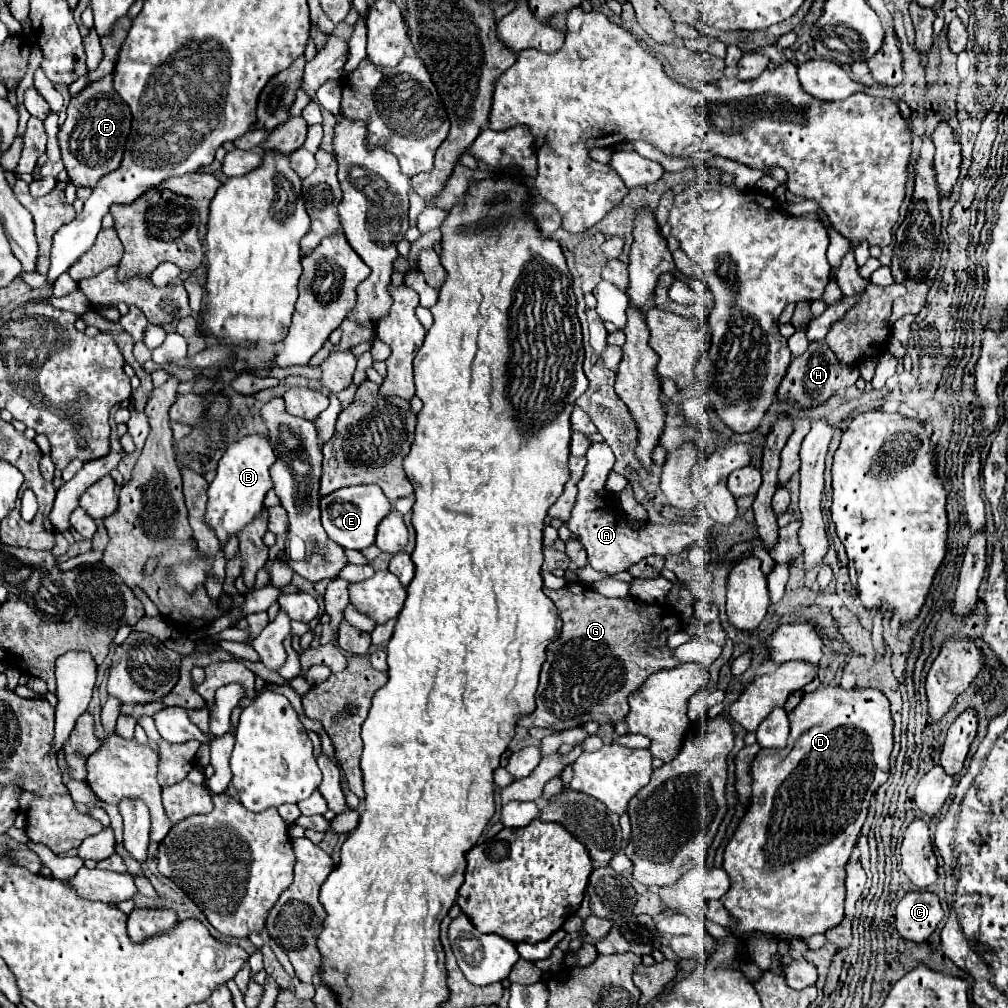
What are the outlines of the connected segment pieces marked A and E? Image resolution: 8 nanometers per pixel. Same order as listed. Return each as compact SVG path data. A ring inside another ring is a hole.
M594 442L590 444L586 452L586 470L584 478L578 482L578 500L576 506L572 508L572 518L568 520L568 528L572 536L576 536L582 546L588 552L588 564L604 574L618 574L622 570L628 570L628 566L640 562L646 556L658 554L658 556L668 556L668 554L678 554L686 546L692 546L698 540L698 532L694 524L674 524L674 526L652 526L644 524L640 528L630 528L622 516L616 514L614 502L604 500L600 494L604 492L606 478L614 466L614 454L606 442Z
M348 486L342 490L334 490L332 494L326 494L320 498L320 512L322 512L322 526L330 540L334 540L342 548L354 548L364 550L374 544L376 526L378 522L390 512L392 504L384 496L384 492L374 486Z

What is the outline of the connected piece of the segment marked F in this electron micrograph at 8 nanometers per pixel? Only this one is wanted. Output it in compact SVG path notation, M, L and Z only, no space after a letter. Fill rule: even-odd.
M108 74L72 96L68 104L68 118L58 132L64 166L70 180L78 186L94 188L104 174L120 166L124 156L124 146L132 126L132 112L128 110L128 104L124 104L122 98L116 94L112 82L114 74Z

